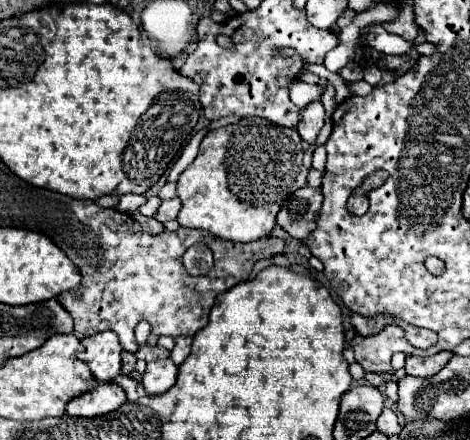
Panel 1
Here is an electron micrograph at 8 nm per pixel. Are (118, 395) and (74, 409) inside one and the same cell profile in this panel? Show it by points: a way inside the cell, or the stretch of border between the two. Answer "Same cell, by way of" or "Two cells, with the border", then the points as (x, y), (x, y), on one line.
Same cell, by way of (98, 402)

